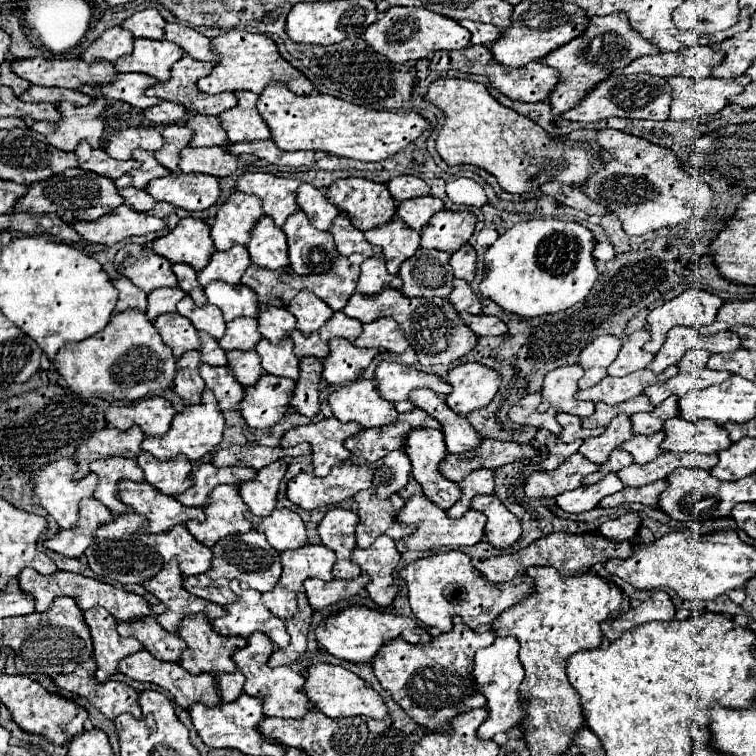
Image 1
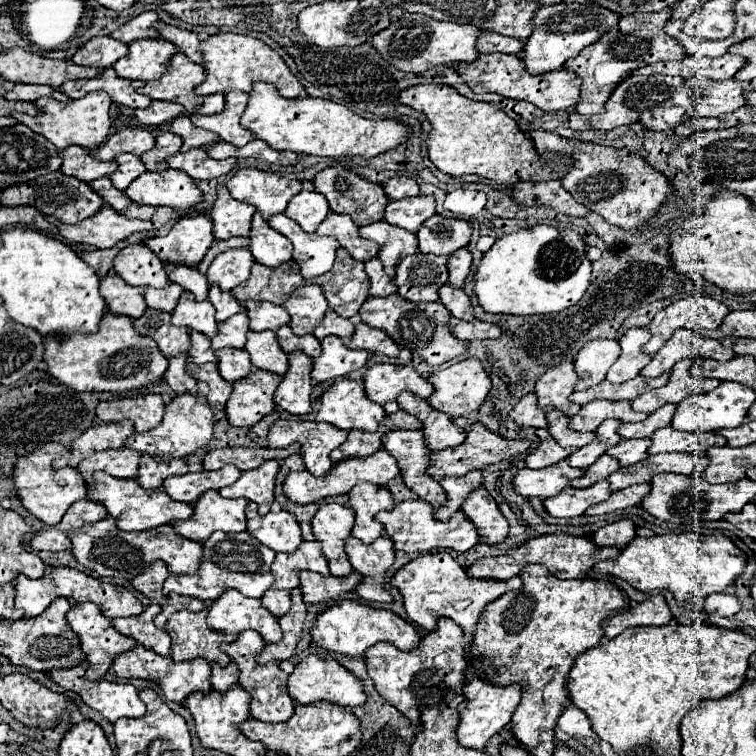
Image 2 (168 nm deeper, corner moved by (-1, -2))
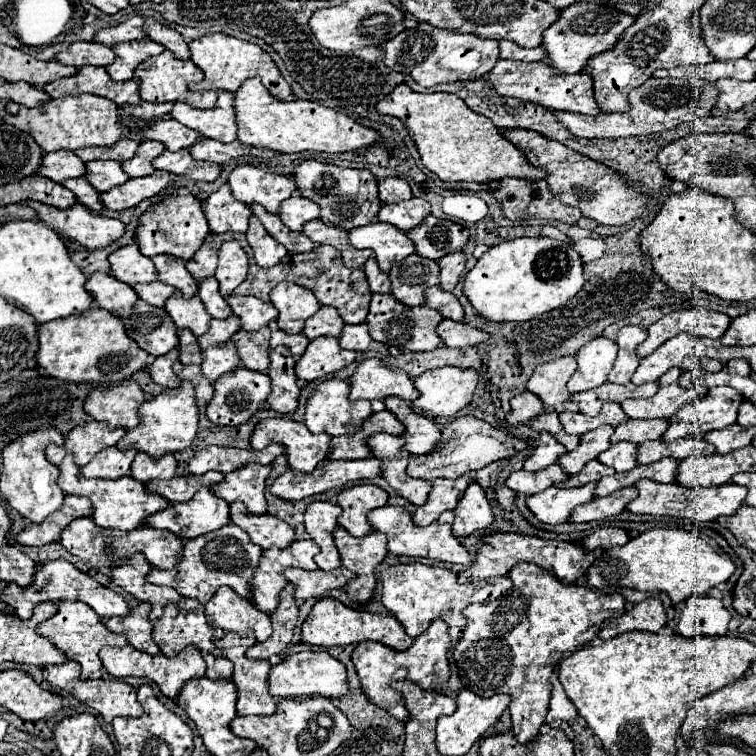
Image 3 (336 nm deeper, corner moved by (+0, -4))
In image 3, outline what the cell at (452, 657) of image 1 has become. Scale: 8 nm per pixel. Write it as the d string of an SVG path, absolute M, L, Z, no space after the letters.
M437 619L429 625L429 629L425 633L415 637L413 645L407 651L393 651L387 645L381 645L381 643L375 643L375 641L365 641L365 643L359 643L353 649L351 659L353 659L353 665L359 673L359 681L361 681L361 687L365 691L365 695L377 707L391 713L397 721L407 721L409 713L405 709L403 695L392 684L398 680L403 680L407 675L407 679L411 679L413 683L417 683L423 689L443 691L447 681L449 681L449 661L447 661L449 647L451 647L449 625L441 619Z

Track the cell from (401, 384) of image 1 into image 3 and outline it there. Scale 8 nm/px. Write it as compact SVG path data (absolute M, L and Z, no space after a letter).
M365 359L355 375L351 377L351 401L359 399L385 399L385 397L401 397L405 401L415 401L419 391L415 389L411 377L401 369L389 369L379 359Z

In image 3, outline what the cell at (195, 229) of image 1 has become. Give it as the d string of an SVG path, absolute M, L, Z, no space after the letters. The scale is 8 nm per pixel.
M177 189L175 193L167 195L165 203L153 205L149 211L141 215L137 227L137 245L141 253L147 257L169 253L181 257L183 261L189 261L195 257L207 235L209 235L209 227L201 203L187 189Z

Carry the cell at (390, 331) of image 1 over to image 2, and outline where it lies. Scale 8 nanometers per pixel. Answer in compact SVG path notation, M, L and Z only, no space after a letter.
M358 323L354 335L348 341L350 349L364 349L370 353L384 353L388 357L396 357L398 355L398 345L386 335L380 333L380 329L372 329L366 323Z

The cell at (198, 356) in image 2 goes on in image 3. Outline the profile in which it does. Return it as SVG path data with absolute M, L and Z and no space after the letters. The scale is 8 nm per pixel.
M183 329L179 335L179 351L181 351L179 361L183 365L203 363L203 353L201 353L201 347L197 343L197 337L189 329Z

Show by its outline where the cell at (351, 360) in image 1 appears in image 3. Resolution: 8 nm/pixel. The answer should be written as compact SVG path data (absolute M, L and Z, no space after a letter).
M317 337L309 343L305 355L297 361L299 379L315 381L333 375L355 361L355 351L347 351L335 337Z

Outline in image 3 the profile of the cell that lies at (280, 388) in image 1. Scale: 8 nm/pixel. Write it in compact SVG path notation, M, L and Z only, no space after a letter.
M239 367L237 371L231 371L229 375L221 375L221 379L217 379L213 387L215 387L215 395L207 405L207 417L217 425L229 425L229 427L249 421L263 407L271 391L269 375L249 371L245 367Z

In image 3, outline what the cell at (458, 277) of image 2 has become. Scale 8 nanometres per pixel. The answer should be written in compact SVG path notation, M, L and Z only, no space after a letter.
M459 251L459 253L449 253L447 257L443 257L439 261L439 267L441 267L441 273L439 273L439 279L441 279L441 287L445 291L453 291L455 285L459 283L459 277L465 269L465 255Z

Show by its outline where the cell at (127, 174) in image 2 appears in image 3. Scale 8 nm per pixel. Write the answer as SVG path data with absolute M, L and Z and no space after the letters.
M89 161L85 177L89 177L89 183L93 183L101 193L129 181L129 175L123 171L119 161Z

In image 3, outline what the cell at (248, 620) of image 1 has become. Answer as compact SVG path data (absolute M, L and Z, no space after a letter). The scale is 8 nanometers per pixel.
M221 587L213 599L205 605L205 615L211 627L223 631L251 629L257 641L265 641L271 635L271 619L267 613L257 611L251 601L241 599L233 589Z

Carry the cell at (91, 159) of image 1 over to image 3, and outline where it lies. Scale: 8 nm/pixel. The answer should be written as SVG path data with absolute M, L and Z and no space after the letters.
M59 149L59 151L47 153L43 157L39 175L45 175L57 183L65 183L67 179L83 177L85 175L85 163L73 151Z

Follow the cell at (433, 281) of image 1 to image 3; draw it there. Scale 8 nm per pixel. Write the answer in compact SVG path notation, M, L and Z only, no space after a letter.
M417 253L403 259L389 271L391 295L405 305L423 305L425 291L439 285L439 265L437 261L419 257Z

